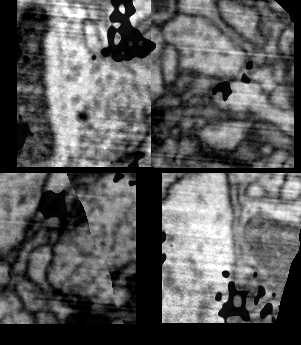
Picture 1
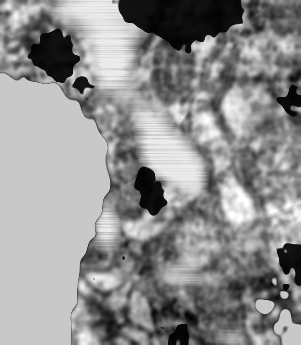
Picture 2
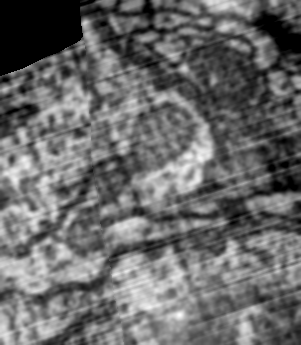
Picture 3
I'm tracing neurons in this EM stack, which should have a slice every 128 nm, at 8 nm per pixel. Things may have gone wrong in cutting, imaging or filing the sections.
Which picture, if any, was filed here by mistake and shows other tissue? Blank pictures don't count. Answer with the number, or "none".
1

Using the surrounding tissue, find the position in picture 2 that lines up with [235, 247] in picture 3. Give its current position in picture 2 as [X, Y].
[256, 201]

